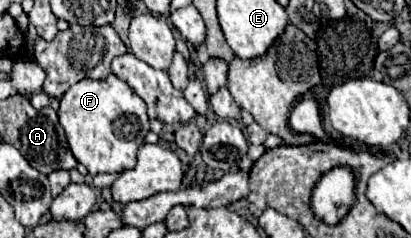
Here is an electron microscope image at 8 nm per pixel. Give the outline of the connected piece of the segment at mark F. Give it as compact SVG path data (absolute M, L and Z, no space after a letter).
M116 75L106 79L82 79L60 99L60 125L66 131L70 151L94 177L98 173L122 173L134 167L136 149L150 131L142 97Z

